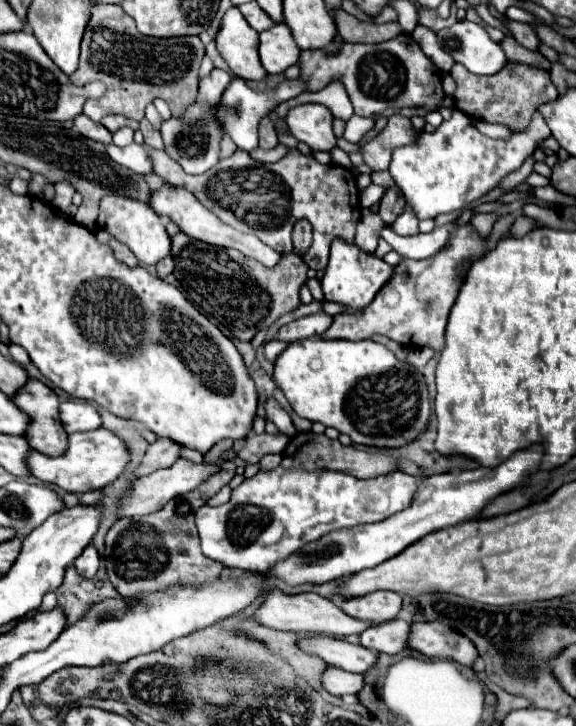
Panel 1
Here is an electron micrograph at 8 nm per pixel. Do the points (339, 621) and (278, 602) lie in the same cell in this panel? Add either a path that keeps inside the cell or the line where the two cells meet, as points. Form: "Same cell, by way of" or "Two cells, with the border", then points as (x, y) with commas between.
Same cell, by way of (305, 618)

